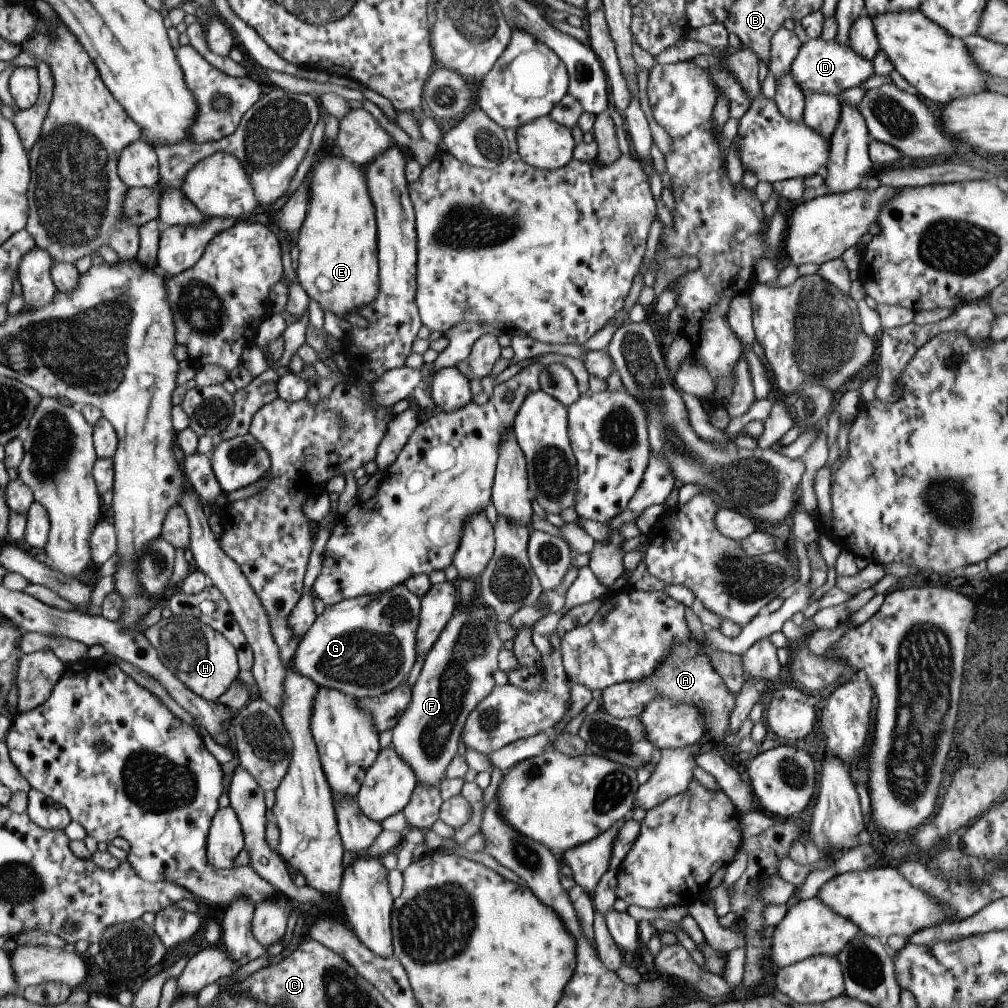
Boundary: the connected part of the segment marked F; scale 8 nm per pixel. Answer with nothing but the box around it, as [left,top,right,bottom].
[391,603,503,786]

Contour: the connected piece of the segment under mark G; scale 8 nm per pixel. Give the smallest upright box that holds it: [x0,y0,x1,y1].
[293,584,419,698]

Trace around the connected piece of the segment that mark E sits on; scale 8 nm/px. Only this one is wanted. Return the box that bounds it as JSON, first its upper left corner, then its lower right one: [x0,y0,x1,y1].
[293,156,377,318]

